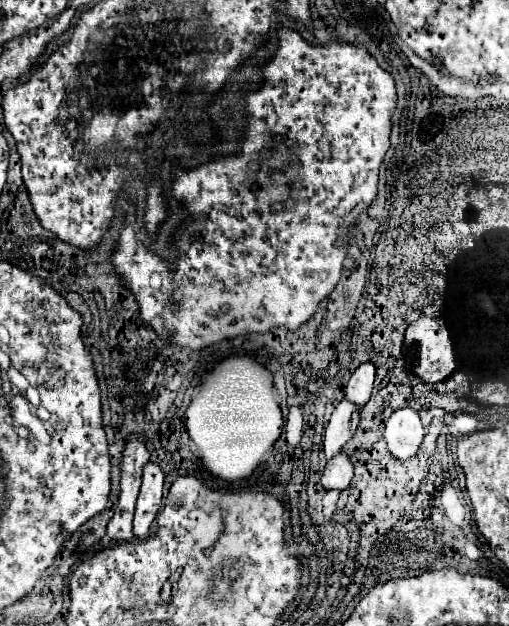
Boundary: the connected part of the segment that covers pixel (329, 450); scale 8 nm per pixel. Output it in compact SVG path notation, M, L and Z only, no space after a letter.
M343 399L335 407L335 411L329 419L329 425L325 429L325 437L323 437L325 459L333 459L333 455L341 453L343 445L353 437L357 423L359 423L359 409L353 403L349 403L347 399Z

